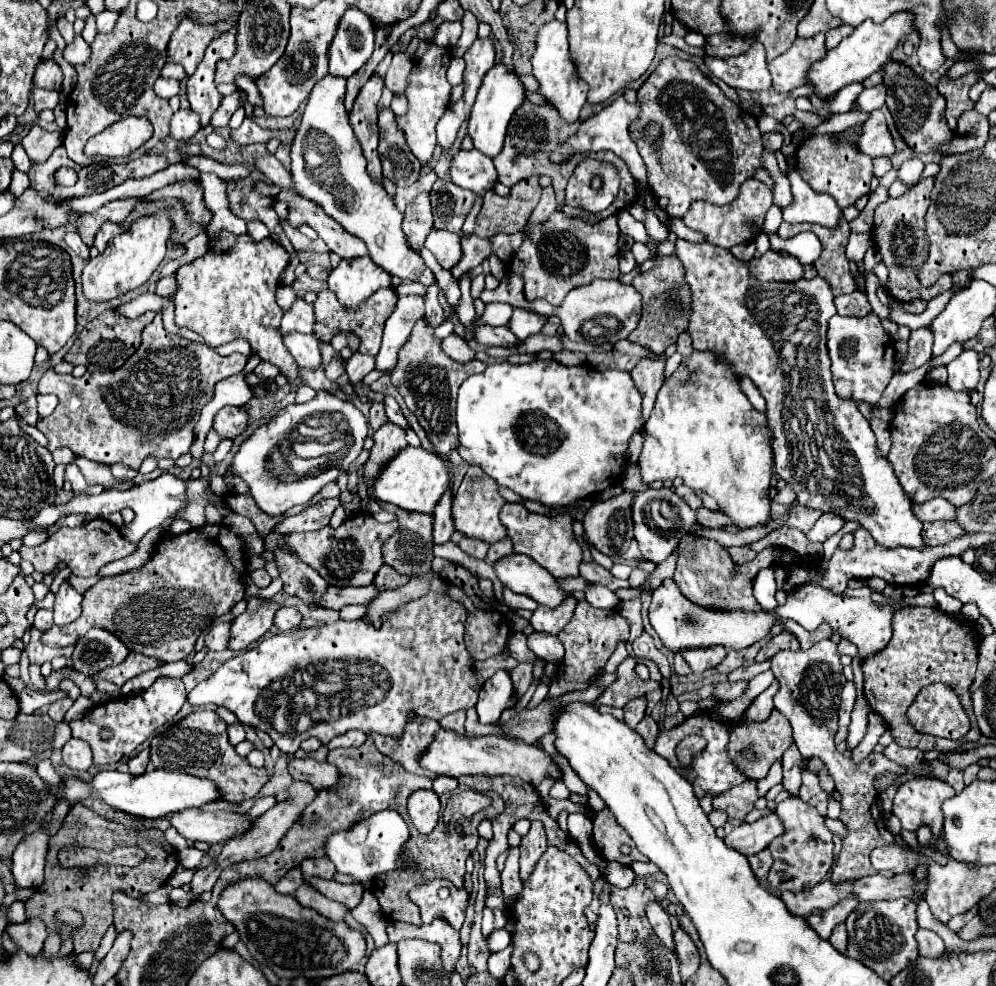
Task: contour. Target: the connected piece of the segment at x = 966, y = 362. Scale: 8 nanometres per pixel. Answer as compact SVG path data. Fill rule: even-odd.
M964 350L948 366L948 388L954 392L970 392L980 380L980 362L974 350Z

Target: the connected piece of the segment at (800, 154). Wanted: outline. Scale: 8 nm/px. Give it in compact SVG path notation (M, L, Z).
M854 126L846 132L842 132L840 138L818 134L814 138L804 140L796 148L796 170L800 176L810 184L814 192L830 194L834 196L840 210L846 206L852 206L860 196L870 192L870 180L872 180L872 158L862 156L854 148L854 138L860 134L860 126Z

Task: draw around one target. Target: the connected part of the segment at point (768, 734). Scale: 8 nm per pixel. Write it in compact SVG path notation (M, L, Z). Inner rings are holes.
M772 710L770 718L764 720L764 722L737 722L734 723L732 728L732 734L730 734L730 744L728 744L728 754L732 758L732 762L752 780L760 780L760 778L766 778L770 766L774 762L780 762L782 760L782 754L786 752L786 748L792 744L792 728L788 724L788 720L778 712L778 710ZM746 748L752 748L756 758L754 760L746 760L742 758L742 752Z

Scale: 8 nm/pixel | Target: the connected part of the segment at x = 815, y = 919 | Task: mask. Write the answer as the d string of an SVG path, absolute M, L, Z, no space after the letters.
M856 896L842 898L836 906L828 908L828 910L822 910L822 912L818 912L818 914L812 914L812 916L808 918L808 922L810 922L810 926L818 932L820 938L826 938L826 940L828 940L828 938L830 938L830 932L834 930L834 926L840 924L840 922L844 922L846 916L856 908L856 904L858 904Z

